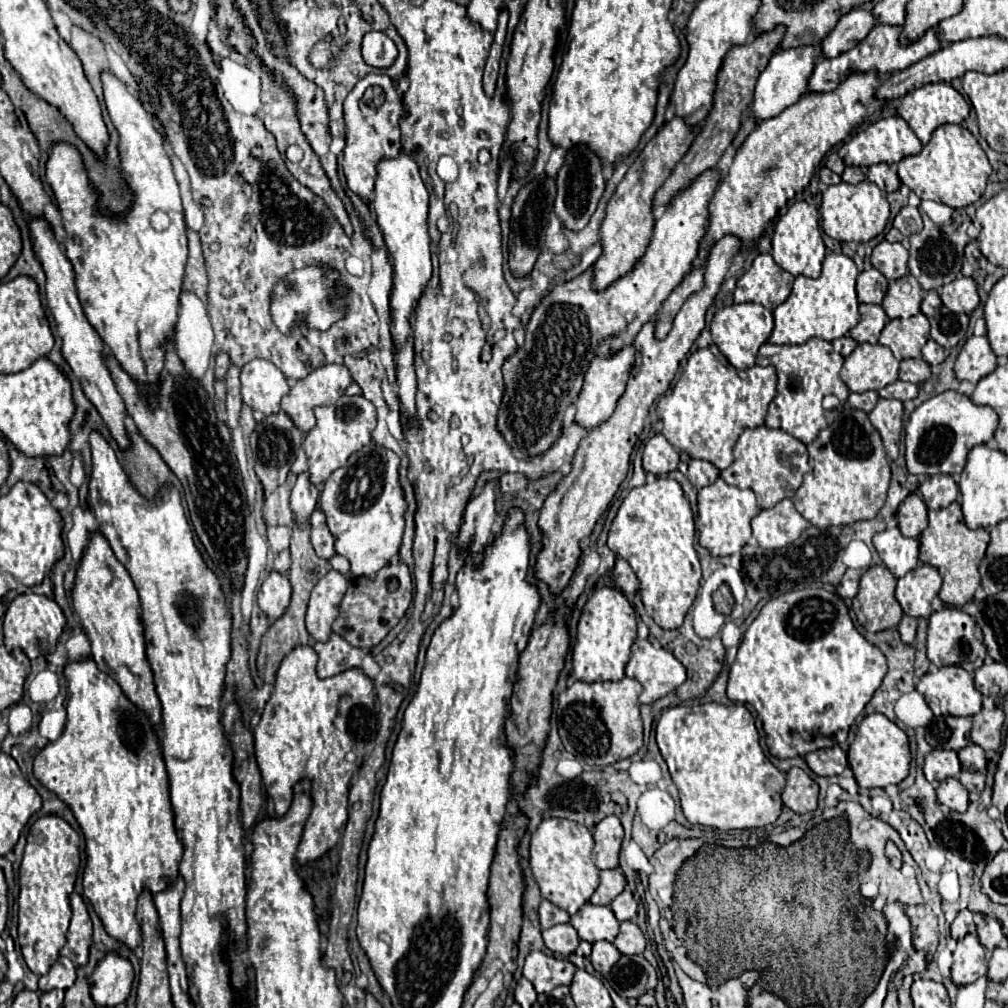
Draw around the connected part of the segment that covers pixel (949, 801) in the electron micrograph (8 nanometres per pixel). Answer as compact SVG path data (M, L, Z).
M957 778L943 780L937 788L937 802L955 810L955 812L965 812L967 810L967 806L969 806L967 796L969 796L967 788Z

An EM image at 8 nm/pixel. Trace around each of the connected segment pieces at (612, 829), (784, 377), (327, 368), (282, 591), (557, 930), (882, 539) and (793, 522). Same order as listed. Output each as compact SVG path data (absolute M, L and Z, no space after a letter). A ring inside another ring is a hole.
M617 816L603 818L593 832L595 850L593 862L599 870L613 870L619 866L619 848L623 842L623 828Z
M811 338L807 344L801 344L801 346L777 346L777 344L763 344L757 352L757 364L759 366L769 366L773 364L777 368L777 396L773 398L773 402L769 404L769 414L765 418L765 426L767 428L779 428L779 430L785 430L787 434L799 438L803 444L809 444L815 440L815 436L819 434L819 430L827 428L843 410L843 404L849 396L849 388L845 386L845 382L841 380L839 376L839 370L843 366L843 356L837 354L831 346L831 342L827 340L821 340L821 338ZM827 394L833 394L839 398L839 406L833 408L833 410L823 410L821 406L821 400L823 396Z
M325 364L309 372L291 388L291 392L283 398L281 410L303 434L307 434L315 426L313 408L329 406L339 400L351 382L351 374L345 366Z
M271 572L259 590L259 608L269 620L277 620L285 614L289 600L291 600L289 578L279 572Z
M557 924L553 928L543 930L543 942L551 952L569 956L577 950L579 936L577 936L577 930L571 924Z
M899 528L885 530L873 536L873 544L877 548L879 558L889 568L895 578L905 576L913 568L919 566L919 540L905 538Z
M789 498L781 500L773 508L761 510L751 520L753 536L757 538L759 546L767 550L777 550L795 542L807 526L809 522L795 510Z

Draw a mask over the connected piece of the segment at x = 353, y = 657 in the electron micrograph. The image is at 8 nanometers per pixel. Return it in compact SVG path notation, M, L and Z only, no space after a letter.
M331 634L331 638L325 644L315 642L313 650L319 656L317 676L321 680L331 678L335 674L341 674L345 670L357 668L363 660L363 650L349 646L341 636L335 636L335 634Z

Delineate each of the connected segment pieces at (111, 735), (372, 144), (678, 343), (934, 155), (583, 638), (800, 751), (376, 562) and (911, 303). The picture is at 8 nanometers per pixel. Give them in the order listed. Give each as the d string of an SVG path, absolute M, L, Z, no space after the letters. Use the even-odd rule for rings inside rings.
M93 660L67 664L65 678L69 692L73 694L67 702L67 724L63 734L35 756L33 774L47 790L55 792L73 810L83 830L87 846L83 892L101 918L103 928L113 940L125 944L129 950L135 950L141 946L141 930L135 920L137 898L143 890L149 890L153 896L167 890L179 876L177 866L183 854L183 846L175 836L169 784L159 752L159 740L147 716L143 716L143 712L127 700L119 684L101 672Z
M367 74L363 80L357 82L357 86L349 92L343 104L345 112L345 158L343 158L343 172L347 178L349 190L353 190L361 200L369 202L375 176L377 176L377 164L385 158L395 158L401 152L401 132L399 132L399 118L403 116L403 104L397 94L397 86L391 82L385 74ZM369 86L381 86L385 92L385 102L379 108L369 108L363 100L363 94Z
M725 236L719 240L707 258L705 264L705 288L693 294L679 314L675 316L673 328L667 334L665 340L655 340L653 338L653 322L647 322L641 332L637 334L633 346L635 346L635 364L629 372L627 388L625 394L619 398L617 408L613 416L587 432L587 436L579 442L579 448L575 452L573 468L565 480L557 484L557 488L549 494L541 508L539 516L539 530L543 534L543 548L537 554L535 560L535 578L545 582L551 594L561 594L567 586L569 580L579 564L581 558L581 548L579 542L583 538L589 538L593 532L593 526L601 518L601 514L607 510L609 502L613 500L617 488L625 480L629 472L629 458L633 452L633 446L637 438L641 436L645 428L645 420L649 416L649 406L669 390L669 384L673 376L677 374L679 362L685 358L689 352L691 344L699 336L699 332L705 326L705 312L711 306L735 254L739 252L739 240L733 236Z
M957 124L939 126L919 154L907 156L899 162L899 178L905 186L909 186L923 200L943 202L951 208L965 208L977 202L985 192L989 174L991 164L983 148L967 128Z
M601 588L597 590L583 606L579 624L577 624L577 640L573 646L573 674L583 682L601 682L611 680L617 682L625 676L623 668L631 656L631 646L637 638L637 620L635 610L629 600L617 588Z
M803 588L769 600L743 634L729 672L727 698L751 704L767 730L767 748L777 758L807 756L819 748L843 746L851 724L861 714L887 672L887 660L853 626L845 602L823 588Z
M377 444L365 446L359 452L351 454L347 460L347 466L335 470L325 482L323 492L319 496L319 508L323 510L327 518L327 526L331 534L335 536L335 552L341 556L347 556L347 560L351 562L351 576L365 576L373 580L381 568L385 568L397 558L401 536L403 536L403 526L405 526L403 514L405 514L407 504L403 498L403 490L399 486L397 454Z
M907 274L889 284L889 290L881 306L889 318L911 318L919 314L923 296L925 296L925 290L911 274Z

